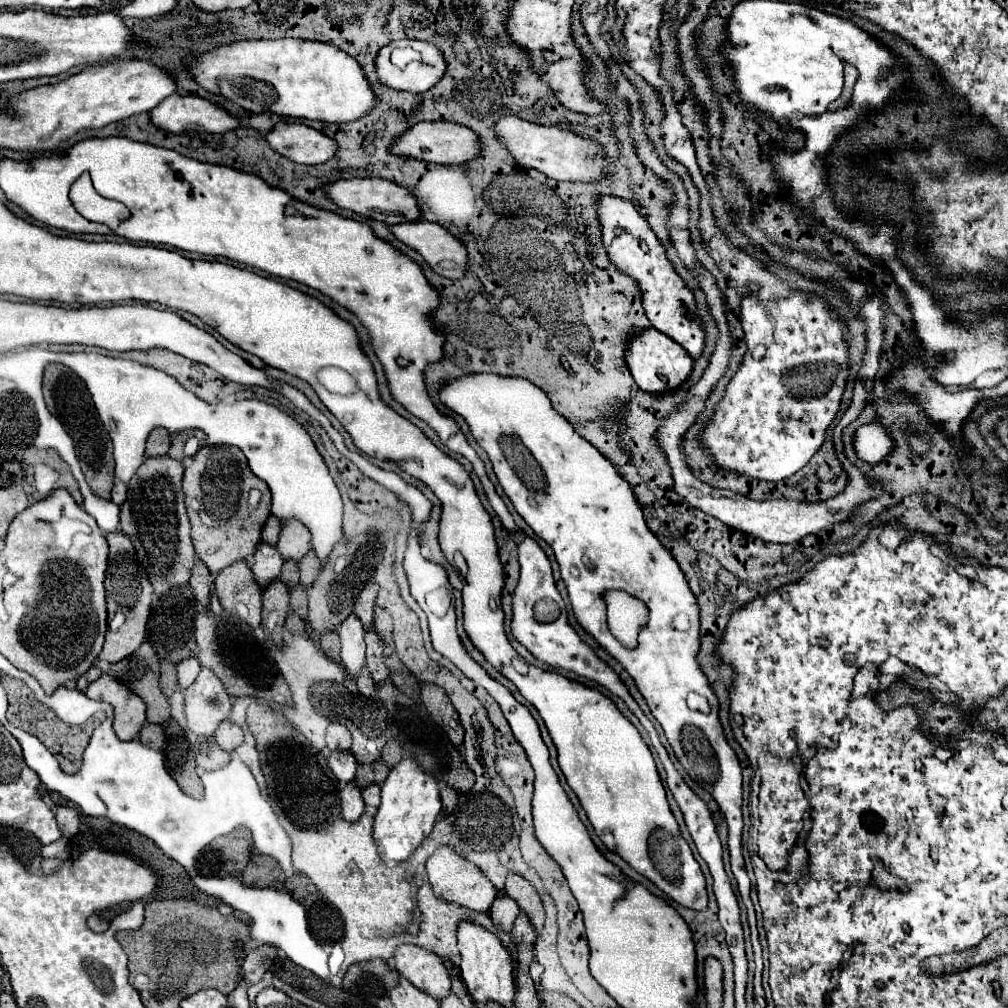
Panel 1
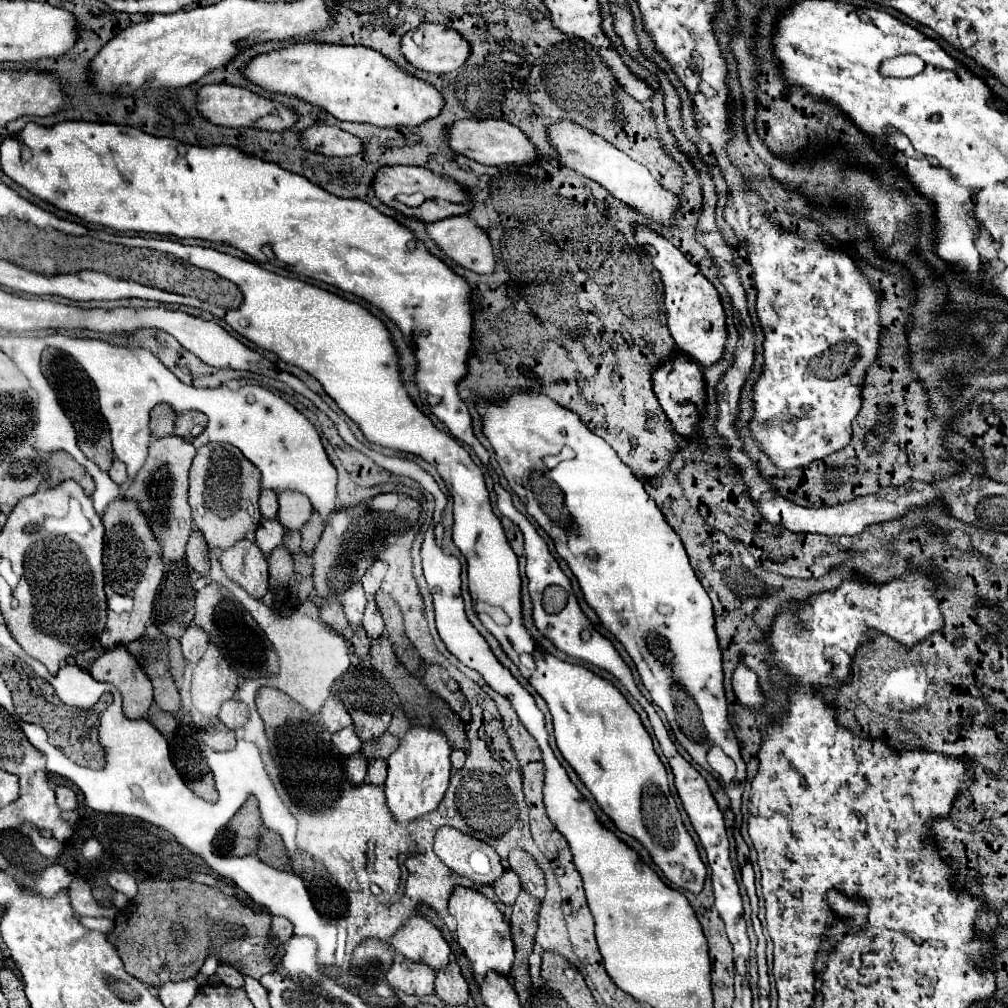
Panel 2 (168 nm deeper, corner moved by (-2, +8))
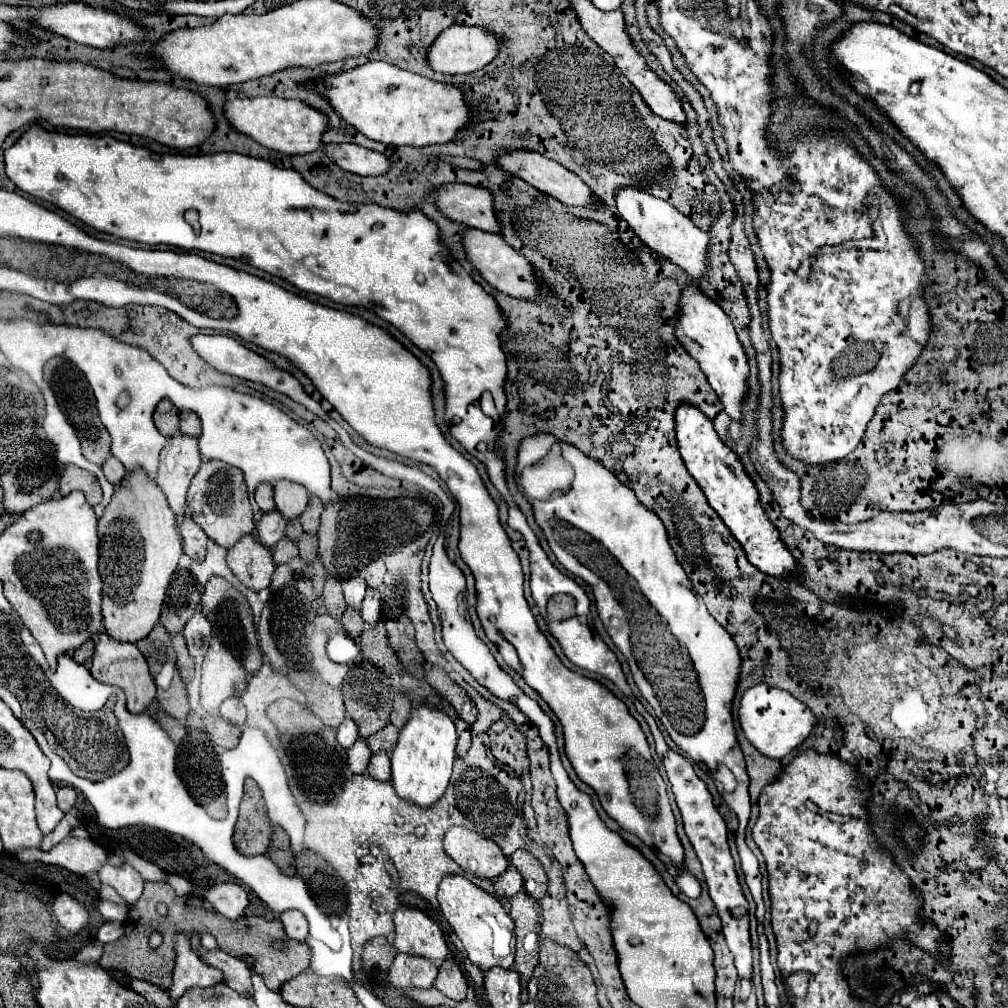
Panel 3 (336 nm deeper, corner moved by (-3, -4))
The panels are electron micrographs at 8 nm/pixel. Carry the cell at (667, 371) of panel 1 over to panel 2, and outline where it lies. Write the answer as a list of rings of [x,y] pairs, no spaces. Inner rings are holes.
[[[674,353],[668,361],[660,363],[652,371],[652,387],[654,393],[668,415],[672,429],[684,437],[692,437],[694,433],[694,423],[704,415],[704,377],[702,377],[702,367],[688,357],[686,353]]]

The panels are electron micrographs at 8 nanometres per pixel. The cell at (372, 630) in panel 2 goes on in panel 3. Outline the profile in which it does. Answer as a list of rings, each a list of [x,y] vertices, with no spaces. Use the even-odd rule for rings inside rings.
[[[369,589],[365,599],[363,599],[363,607],[361,607],[361,617],[365,623],[375,625],[379,621],[379,613],[381,613],[381,599],[377,595],[377,591]]]

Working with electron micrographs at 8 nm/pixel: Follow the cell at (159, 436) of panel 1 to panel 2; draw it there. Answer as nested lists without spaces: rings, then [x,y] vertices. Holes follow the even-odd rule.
[[[158,405],[152,409],[152,419],[150,419],[150,431],[156,439],[172,435],[176,415],[168,405]]]

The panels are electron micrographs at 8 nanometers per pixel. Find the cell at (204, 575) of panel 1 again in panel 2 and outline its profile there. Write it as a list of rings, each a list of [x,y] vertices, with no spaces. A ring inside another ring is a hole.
[[[198,529],[192,531],[188,547],[186,547],[186,561],[188,565],[198,571],[202,577],[208,577],[208,569],[210,569],[210,555],[208,555],[208,547],[206,541],[202,537],[202,533]]]

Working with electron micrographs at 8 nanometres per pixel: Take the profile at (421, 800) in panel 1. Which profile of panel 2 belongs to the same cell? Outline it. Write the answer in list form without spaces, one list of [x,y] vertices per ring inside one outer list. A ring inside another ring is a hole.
[[[412,727],[402,739],[398,749],[388,757],[388,777],[384,783],[386,805],[396,823],[408,825],[408,821],[416,821],[428,813],[432,813],[450,781],[450,745],[440,731],[432,731],[426,727]]]

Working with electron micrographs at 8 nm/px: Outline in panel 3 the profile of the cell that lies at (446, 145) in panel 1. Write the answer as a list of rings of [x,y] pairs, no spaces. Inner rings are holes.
[[[509,151],[509,153],[501,153],[499,155],[499,163],[503,169],[507,169],[509,173],[521,177],[523,181],[527,181],[529,185],[533,185],[535,189],[539,189],[541,193],[561,201],[567,207],[603,207],[601,199],[593,195],[593,191],[571,171],[567,171],[565,167],[561,167],[559,163],[539,155],[539,153],[531,153],[531,151]]]

